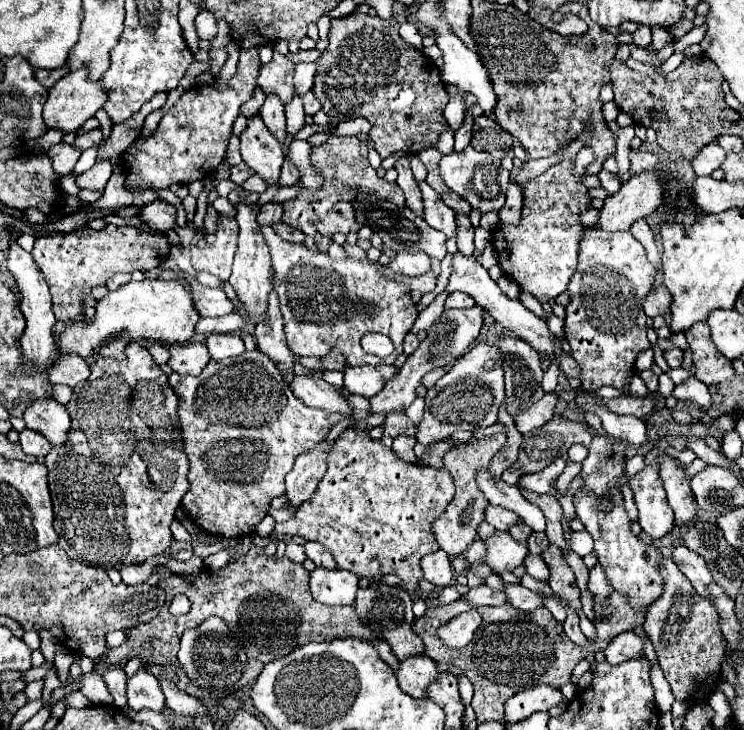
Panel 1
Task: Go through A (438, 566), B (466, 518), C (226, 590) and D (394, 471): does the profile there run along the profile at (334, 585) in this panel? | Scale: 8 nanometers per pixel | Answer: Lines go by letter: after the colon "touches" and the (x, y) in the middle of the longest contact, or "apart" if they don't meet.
A: apart
B: apart
C: touches (321, 602)
D: touches (349, 571)

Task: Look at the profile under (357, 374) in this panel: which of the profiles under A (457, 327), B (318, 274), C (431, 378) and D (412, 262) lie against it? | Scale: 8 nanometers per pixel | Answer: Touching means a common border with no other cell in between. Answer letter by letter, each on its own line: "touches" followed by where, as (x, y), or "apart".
A: touches (384, 385)
B: touches (370, 364)
C: apart
D: apart

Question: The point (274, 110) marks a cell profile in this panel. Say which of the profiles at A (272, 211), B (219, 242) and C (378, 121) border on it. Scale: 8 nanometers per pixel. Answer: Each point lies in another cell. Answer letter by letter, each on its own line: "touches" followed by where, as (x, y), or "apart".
A: apart
B: apart
C: apart

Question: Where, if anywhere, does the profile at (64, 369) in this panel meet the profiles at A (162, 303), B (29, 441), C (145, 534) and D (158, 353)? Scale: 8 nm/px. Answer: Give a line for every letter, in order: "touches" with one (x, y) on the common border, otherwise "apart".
A: touches (71, 354)
B: apart
C: touches (85, 378)
D: apart

